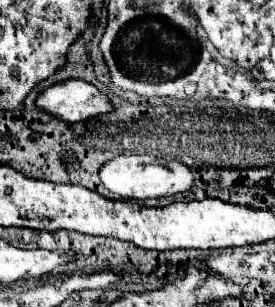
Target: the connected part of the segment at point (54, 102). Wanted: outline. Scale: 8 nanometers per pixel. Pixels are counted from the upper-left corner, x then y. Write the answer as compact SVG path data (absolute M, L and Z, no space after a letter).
M67 79L45 89L39 95L37 105L43 111L65 119L67 123L87 121L91 117L113 111L109 97L95 85L81 79Z

